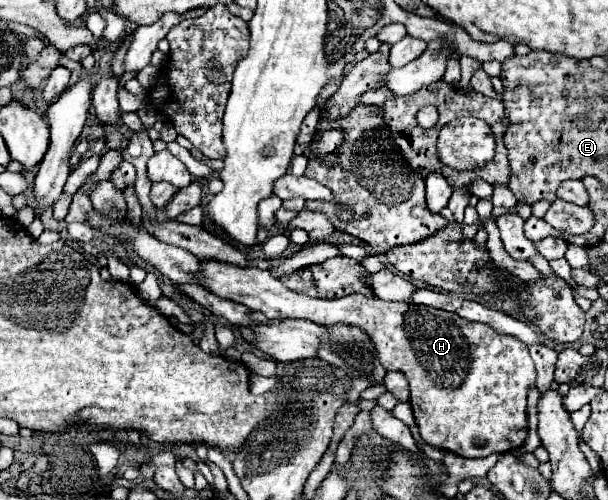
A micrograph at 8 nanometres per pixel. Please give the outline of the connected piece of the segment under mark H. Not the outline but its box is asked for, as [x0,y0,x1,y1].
[202,260,536,458]

